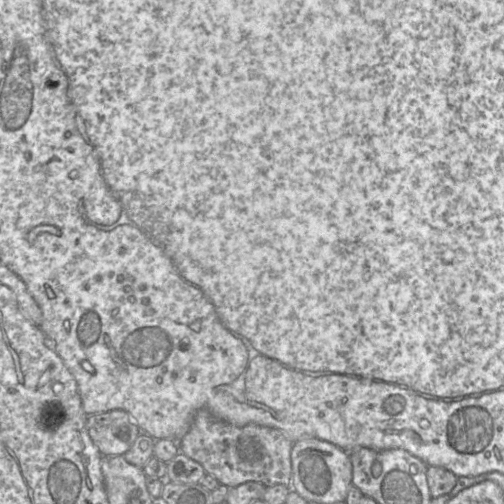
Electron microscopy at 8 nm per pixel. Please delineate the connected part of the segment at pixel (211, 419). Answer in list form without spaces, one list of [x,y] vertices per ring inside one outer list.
[[[201,408],[196,411],[188,432],[177,442],[179,452],[201,464],[207,474],[229,488],[248,481],[260,482],[266,487],[276,484],[291,486],[294,441],[277,428],[257,424],[236,426]]]

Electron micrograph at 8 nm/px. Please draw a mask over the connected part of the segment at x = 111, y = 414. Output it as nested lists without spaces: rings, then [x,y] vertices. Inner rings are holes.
[[[119,409],[89,415],[87,430],[103,456],[124,455],[141,433],[132,417]]]

